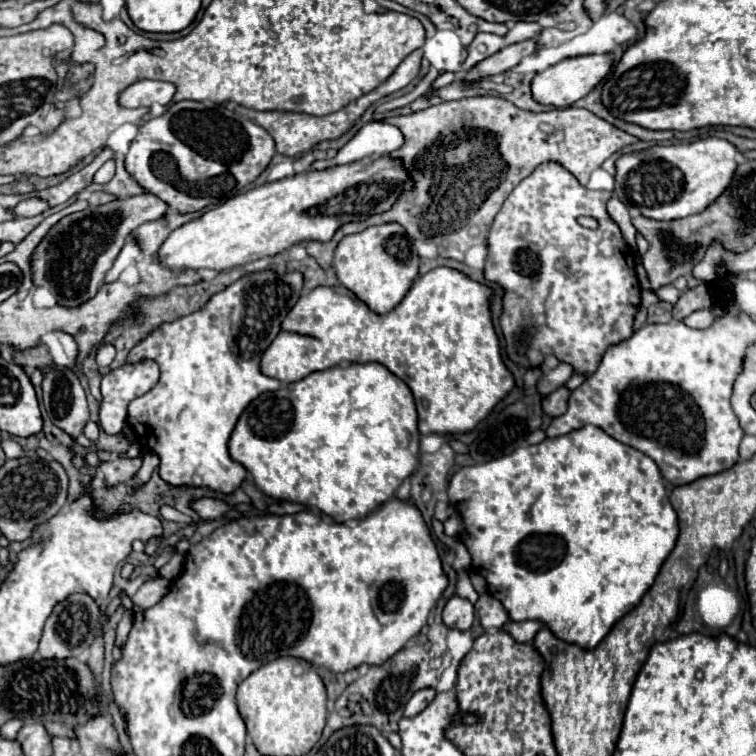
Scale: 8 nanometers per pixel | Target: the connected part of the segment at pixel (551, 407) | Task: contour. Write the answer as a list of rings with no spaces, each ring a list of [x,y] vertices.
[[[560,386],[556,388],[552,394],[548,394],[542,402],[542,408],[548,416],[556,418],[556,416],[562,416],[568,408],[568,398],[570,398],[570,390],[566,386]]]

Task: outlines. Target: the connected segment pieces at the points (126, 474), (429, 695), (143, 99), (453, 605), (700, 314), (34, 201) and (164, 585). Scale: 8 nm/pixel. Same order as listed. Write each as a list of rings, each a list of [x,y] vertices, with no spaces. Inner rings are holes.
[[[120,456],[118,460],[100,462],[100,470],[104,472],[108,486],[116,486],[118,482],[128,482],[138,472],[140,464],[142,464],[142,458]]]
[[[424,688],[422,692],[416,692],[416,694],[410,698],[410,702],[406,704],[404,716],[416,716],[416,714],[420,714],[420,712],[430,704],[432,698],[434,698],[434,690],[432,690],[432,688]]]
[[[138,80],[120,92],[118,104],[124,108],[140,108],[140,106],[150,106],[154,102],[166,106],[172,100],[174,92],[176,88],[170,82]]]
[[[452,596],[442,610],[442,620],[448,628],[468,630],[472,626],[474,618],[476,618],[476,614],[474,614],[472,602],[466,598],[460,598],[460,596]]]
[[[710,308],[696,310],[696,312],[692,312],[690,316],[684,318],[684,324],[686,324],[686,326],[690,326],[690,328],[698,328],[698,330],[708,328],[712,322],[714,322],[714,316],[712,316]]]
[[[28,198],[28,200],[22,200],[14,208],[14,212],[16,212],[16,216],[36,216],[36,214],[46,212],[48,208],[50,206],[48,206],[48,202],[44,198]]]
[[[154,578],[148,580],[140,586],[140,590],[136,592],[136,606],[140,608],[150,608],[154,606],[168,590],[168,580],[166,578]]]

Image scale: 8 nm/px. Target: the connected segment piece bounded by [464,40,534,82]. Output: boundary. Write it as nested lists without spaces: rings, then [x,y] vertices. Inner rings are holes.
[[[524,40],[512,46],[506,46],[502,50],[498,50],[496,54],[484,58],[482,62],[478,62],[476,66],[470,68],[470,72],[466,74],[464,82],[474,82],[486,76],[494,76],[494,74],[502,74],[510,68],[514,68],[524,56],[534,54],[534,40]]]

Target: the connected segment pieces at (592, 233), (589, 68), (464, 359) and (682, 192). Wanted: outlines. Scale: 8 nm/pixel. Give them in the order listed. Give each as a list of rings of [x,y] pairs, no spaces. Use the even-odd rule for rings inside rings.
[[[542,162],[540,166],[536,166],[536,170],[528,178],[524,178],[512,190],[512,194],[502,204],[498,216],[494,218],[490,234],[488,234],[488,260],[486,260],[486,266],[484,266],[484,276],[486,276],[486,280],[502,284],[502,288],[504,288],[504,312],[502,312],[502,318],[500,318],[500,326],[502,326],[504,340],[506,340],[506,354],[522,370],[532,368],[534,364],[542,364],[544,356],[554,354],[560,362],[572,364],[576,372],[580,372],[584,376],[592,376],[594,368],[598,368],[598,360],[602,358],[602,352],[606,352],[606,348],[610,344],[618,344],[618,340],[626,340],[634,332],[632,322],[634,322],[636,310],[640,306],[640,284],[638,284],[638,278],[636,278],[636,272],[634,272],[636,258],[634,258],[630,246],[626,244],[620,228],[614,224],[614,220],[606,212],[606,202],[610,200],[610,196],[612,196],[612,192],[608,192],[608,190],[588,190],[562,164],[558,164],[558,162]],[[578,216],[590,216],[590,218],[598,220],[598,228],[590,230],[590,228],[580,226],[576,222]]]
[[[592,54],[592,56],[574,56],[574,58],[566,58],[550,68],[546,68],[544,72],[536,74],[530,82],[530,92],[532,98],[538,104],[546,104],[546,106],[556,106],[556,108],[568,108],[572,102],[584,98],[600,80],[604,80],[608,76],[612,68],[612,58],[608,54]]]
[[[446,266],[434,268],[434,270],[426,272],[424,276],[418,276],[418,278],[412,282],[412,286],[410,286],[410,290],[406,292],[406,296],[402,298],[402,302],[400,302],[394,310],[390,310],[388,314],[376,314],[376,312],[372,312],[362,300],[358,300],[358,298],[356,298],[348,288],[344,288],[344,286],[318,286],[318,288],[314,288],[312,292],[302,294],[300,300],[298,300],[298,304],[288,312],[286,320],[282,322],[282,328],[284,328],[284,330],[290,330],[290,332],[280,332],[280,334],[274,338],[274,342],[270,344],[270,348],[264,352],[264,356],[262,356],[262,372],[264,372],[266,376],[278,378],[278,380],[282,380],[282,382],[296,382],[296,380],[302,380],[304,376],[308,376],[308,374],[312,374],[312,372],[321,371],[342,363],[342,358],[344,358],[344,362],[348,362],[348,364],[350,364],[350,362],[362,362],[362,364],[364,364],[364,362],[380,362],[380,364],[384,364],[390,372],[394,372],[398,378],[402,378],[402,380],[410,386],[412,394],[414,394],[414,400],[416,400],[416,408],[418,408],[418,430],[420,430],[420,434],[460,434],[460,432],[470,432],[472,428],[476,428],[476,424],[478,424],[480,420],[484,420],[484,418],[490,414],[490,410],[492,410],[492,408],[512,390],[512,386],[514,386],[514,376],[510,374],[510,370],[508,370],[506,364],[502,362],[500,340],[498,340],[498,336],[496,336],[496,332],[494,332],[490,306],[492,306],[492,290],[490,290],[486,284],[480,284],[480,282],[468,278],[464,272],[458,272],[458,270],[446,268]]]
[[[704,138],[690,144],[652,146],[644,152],[624,154],[616,160],[614,194],[628,208],[638,208],[654,220],[678,220],[698,214],[718,200],[736,172],[738,148],[724,138]],[[646,194],[646,206],[644,206]]]

